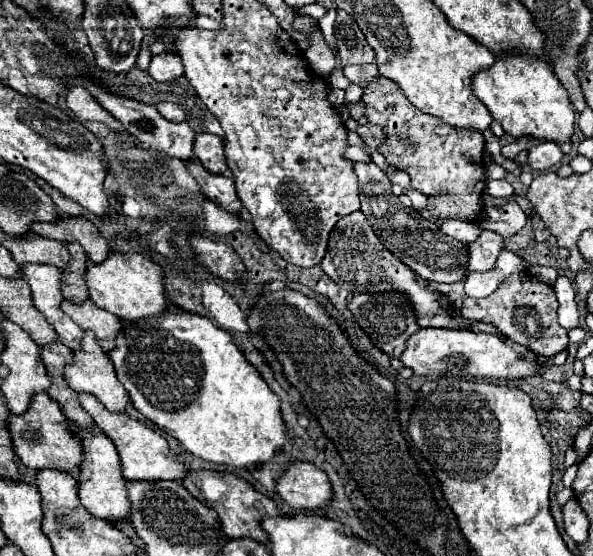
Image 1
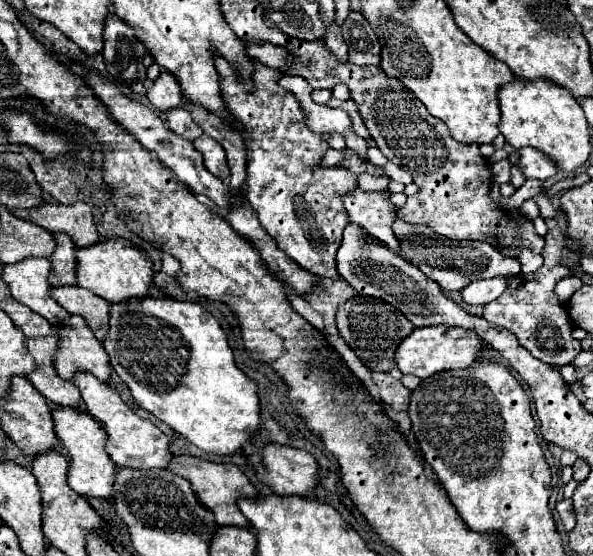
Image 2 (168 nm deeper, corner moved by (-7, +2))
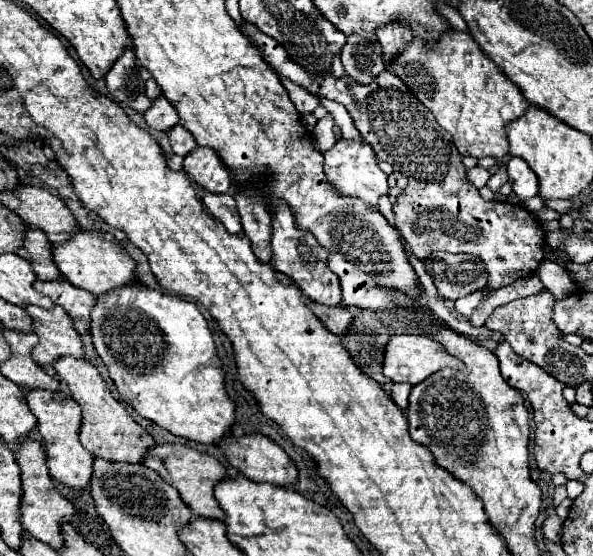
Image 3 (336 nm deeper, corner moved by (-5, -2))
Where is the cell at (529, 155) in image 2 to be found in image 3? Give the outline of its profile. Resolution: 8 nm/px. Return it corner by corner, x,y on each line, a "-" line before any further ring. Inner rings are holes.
521,157
509,159
507,173
509,173
509,183
513,185
513,193
521,201
527,201
537,195
537,175
533,175
531,167

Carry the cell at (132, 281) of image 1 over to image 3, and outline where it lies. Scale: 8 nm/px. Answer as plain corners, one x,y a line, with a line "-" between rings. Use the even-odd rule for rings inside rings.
77,229
65,243
53,245
53,261
61,275
75,287
85,289
93,295
101,295
105,291
111,291
113,287
123,287
133,281
133,269
135,261
129,257
129,253
121,247
121,243
115,241
113,235
101,233
101,231
83,231

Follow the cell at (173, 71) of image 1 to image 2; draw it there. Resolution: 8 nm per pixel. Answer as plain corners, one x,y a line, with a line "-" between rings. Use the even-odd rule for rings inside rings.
161,71
153,87
147,91
147,97
159,111
167,111
183,103
183,93
179,91
179,85
175,83
175,75
171,75
169,71

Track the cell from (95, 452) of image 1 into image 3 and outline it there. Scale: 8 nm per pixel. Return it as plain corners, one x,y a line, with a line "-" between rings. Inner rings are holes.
29,389
27,391
27,405
37,417
37,431
43,437
43,447
47,455
47,467
53,479
75,487
87,489
93,473
93,455
83,449
79,443
79,427
81,427
81,407
61,391
45,391
45,389

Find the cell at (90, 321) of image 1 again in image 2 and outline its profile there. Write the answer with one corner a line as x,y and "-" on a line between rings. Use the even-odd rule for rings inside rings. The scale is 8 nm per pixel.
75,285
75,287
53,287
51,297
67,309
71,315
81,315
87,325
93,329
99,341
105,341
109,331
109,303
91,291

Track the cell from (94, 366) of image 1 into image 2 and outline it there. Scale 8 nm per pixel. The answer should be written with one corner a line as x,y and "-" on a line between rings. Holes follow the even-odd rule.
71,315
71,319
61,329
59,351
55,353
55,369
63,379
73,379
75,373
85,371
101,381
109,383
111,363
103,349
103,343
91,335
85,319

